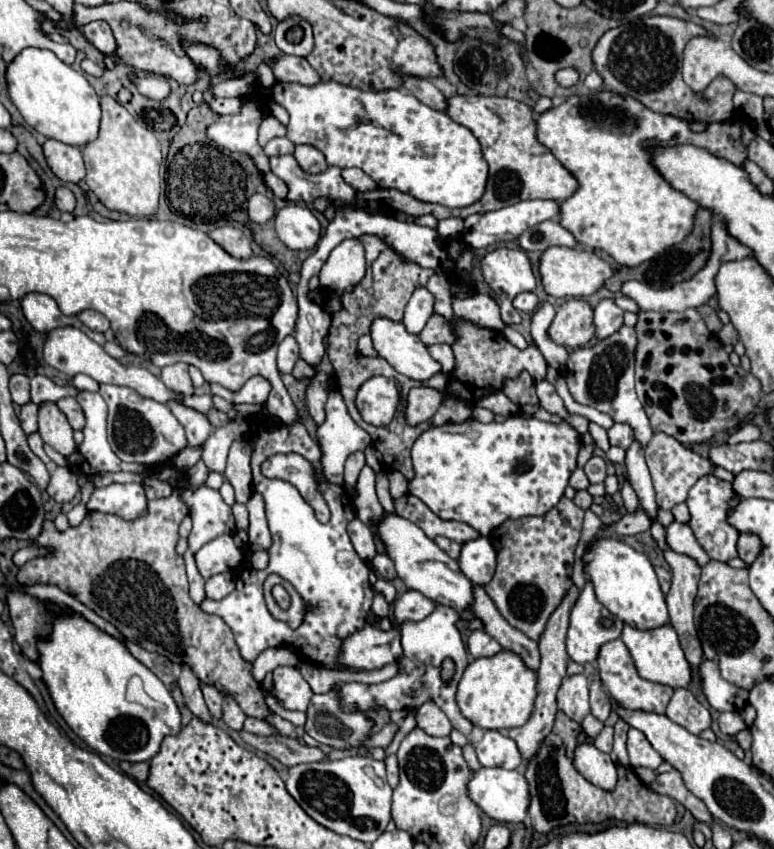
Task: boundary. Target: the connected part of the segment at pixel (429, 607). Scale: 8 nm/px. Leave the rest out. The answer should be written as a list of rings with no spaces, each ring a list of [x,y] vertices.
[[[408,590],[394,602],[394,622],[418,622],[434,610],[434,602],[416,590]]]

